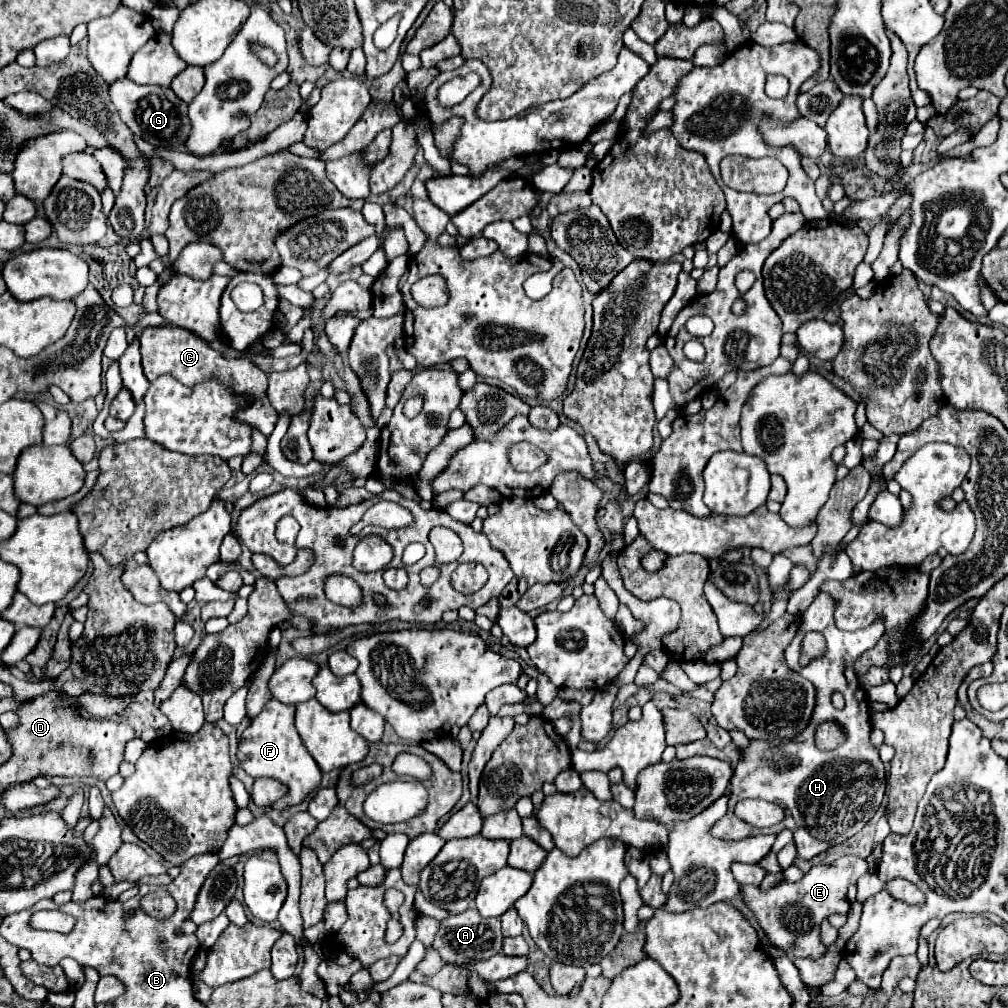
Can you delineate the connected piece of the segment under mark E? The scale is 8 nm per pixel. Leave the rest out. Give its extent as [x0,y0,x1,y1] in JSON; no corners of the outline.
[739,855,869,957]

